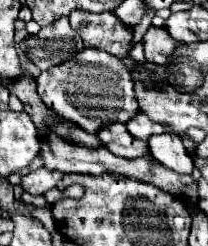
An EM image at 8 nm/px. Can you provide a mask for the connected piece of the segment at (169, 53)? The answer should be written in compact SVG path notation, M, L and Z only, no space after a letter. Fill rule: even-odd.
M149 27L149 31L143 37L145 43L145 59L151 63L167 63L167 59L173 57L173 51L181 47L183 43L177 43L163 27Z

